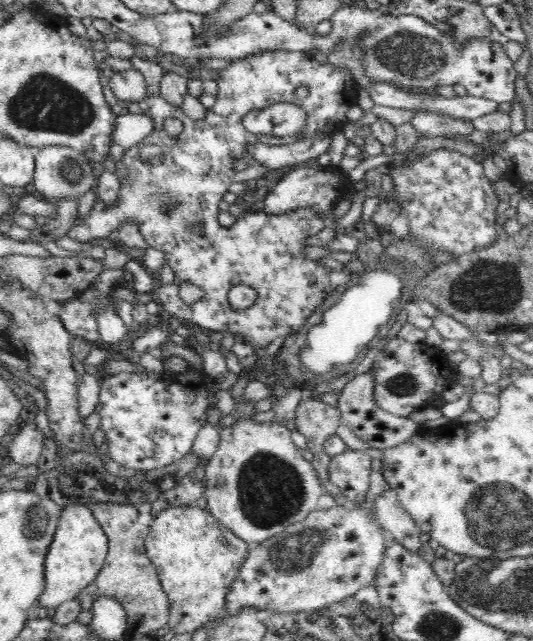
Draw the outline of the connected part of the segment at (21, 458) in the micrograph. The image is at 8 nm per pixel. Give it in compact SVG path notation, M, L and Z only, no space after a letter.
M36 424L23 425L20 434L12 438L10 458L24 466L36 464L44 446L44 432Z

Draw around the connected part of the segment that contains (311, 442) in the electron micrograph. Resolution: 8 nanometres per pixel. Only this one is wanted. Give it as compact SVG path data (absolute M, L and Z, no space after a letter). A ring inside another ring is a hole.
M304 400L295 408L295 424L302 433L308 449L313 453L312 464L318 473L321 484L330 480L328 472L331 456L325 453L323 444L332 435L336 435L336 428L342 422L338 407L333 407L320 401Z

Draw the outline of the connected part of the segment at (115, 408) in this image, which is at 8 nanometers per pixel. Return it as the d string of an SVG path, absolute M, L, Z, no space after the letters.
M192 366L185 372L169 375L160 379L154 373L123 373L105 376L100 379L101 391L95 412L100 417L100 428L106 435L109 454L112 460L121 467L136 470L137 472L154 469L169 469L169 465L180 460L191 452L193 442L199 430L208 422L206 412L218 404L218 397L214 390L228 390L242 378L242 373L234 374L228 370L221 382L211 378L202 368Z

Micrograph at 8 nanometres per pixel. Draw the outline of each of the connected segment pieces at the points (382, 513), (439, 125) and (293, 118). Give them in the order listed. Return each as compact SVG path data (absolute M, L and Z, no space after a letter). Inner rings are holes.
M389 487L385 491L372 502L375 520L379 521L379 525L396 543L418 553L420 545L426 539L423 532L416 526L412 516L403 509L396 489Z
M414 110L410 121L412 131L420 136L432 138L434 136L447 136L448 134L471 134L475 126L470 120L459 120L451 116L442 116L425 110Z
M288 102L251 110L242 118L244 128L252 134L270 134L275 137L288 136L302 132L304 114L302 107Z

